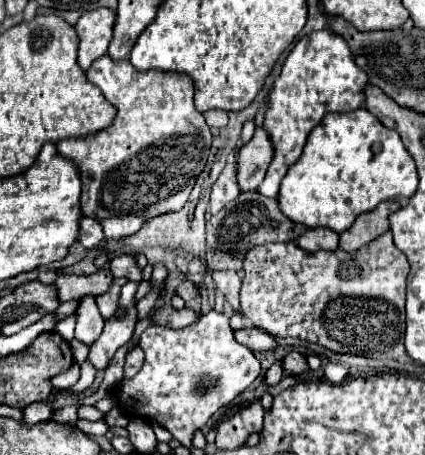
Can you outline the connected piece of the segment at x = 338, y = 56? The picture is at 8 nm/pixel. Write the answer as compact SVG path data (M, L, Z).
M322 29L302 37L294 45L294 49L288 53L282 65L278 79L274 81L266 97L268 103L264 115L264 129L274 147L274 157L262 185L258 187L258 193L266 197L278 195L282 177L286 175L288 167L300 157L310 131L322 121L324 113L354 111L362 107L366 83L368 83L366 73L362 73L362 69L354 65L352 51L348 49L348 43L340 35Z

